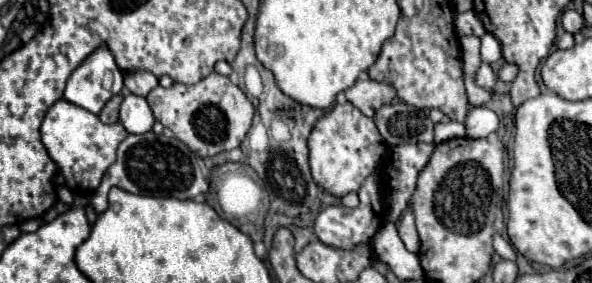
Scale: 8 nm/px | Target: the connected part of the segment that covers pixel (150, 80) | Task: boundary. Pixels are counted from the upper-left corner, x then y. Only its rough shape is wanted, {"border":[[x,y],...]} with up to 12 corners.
{"border":[[148,70],[124,72],[124,86],[136,96],[146,96],[158,86]]}

